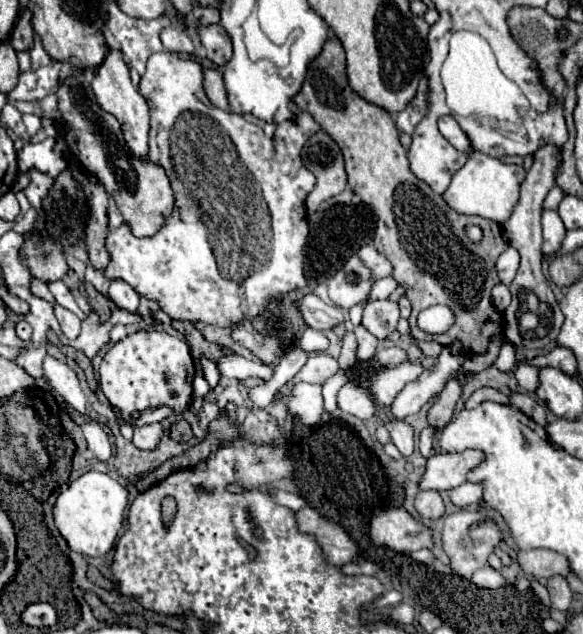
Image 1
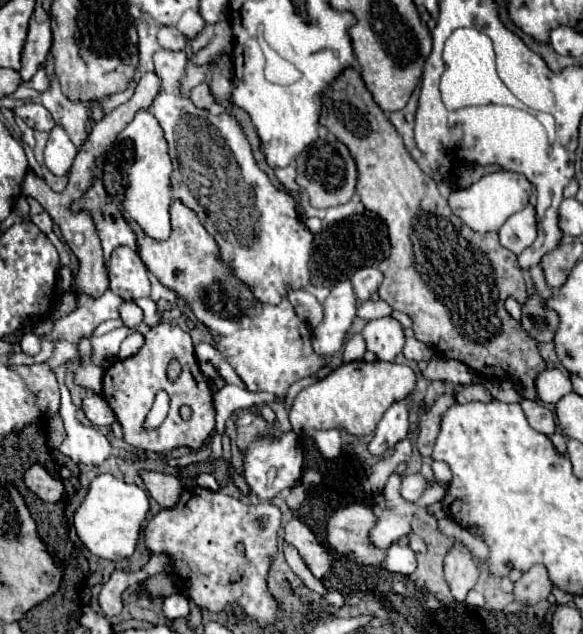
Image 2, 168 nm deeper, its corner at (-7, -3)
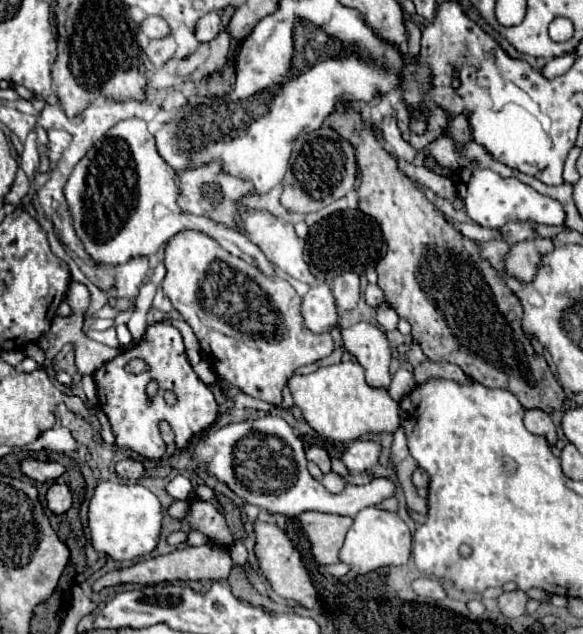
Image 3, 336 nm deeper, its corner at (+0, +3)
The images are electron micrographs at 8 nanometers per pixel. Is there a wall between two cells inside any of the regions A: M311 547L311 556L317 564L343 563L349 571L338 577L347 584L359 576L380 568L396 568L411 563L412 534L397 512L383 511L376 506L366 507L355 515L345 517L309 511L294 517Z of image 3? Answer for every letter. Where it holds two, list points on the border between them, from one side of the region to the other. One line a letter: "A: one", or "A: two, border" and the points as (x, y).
A: two, border (352, 517), (352, 522), (337, 553), (340, 561)

